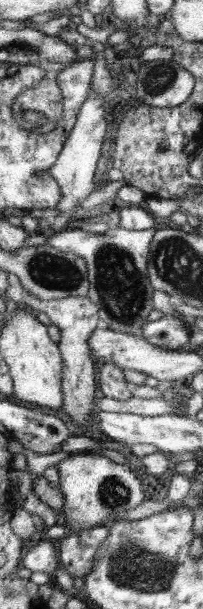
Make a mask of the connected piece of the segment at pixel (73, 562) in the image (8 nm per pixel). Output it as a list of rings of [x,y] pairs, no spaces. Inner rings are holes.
[[[108,525],[68,533],[68,537],[62,539],[58,547],[57,557],[60,566],[73,578],[78,576],[85,579],[89,570],[96,565],[96,554],[108,535],[110,535]]]

